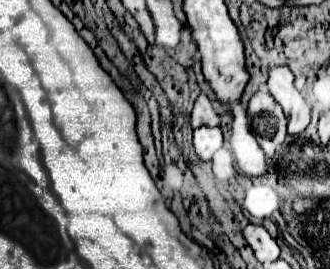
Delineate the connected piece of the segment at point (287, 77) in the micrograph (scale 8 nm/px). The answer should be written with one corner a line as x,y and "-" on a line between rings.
270,67
268,89
284,109
288,135
300,135
310,123
310,107
294,87
294,75
288,67

